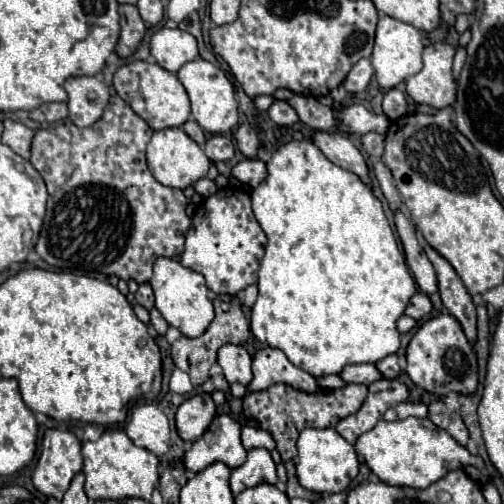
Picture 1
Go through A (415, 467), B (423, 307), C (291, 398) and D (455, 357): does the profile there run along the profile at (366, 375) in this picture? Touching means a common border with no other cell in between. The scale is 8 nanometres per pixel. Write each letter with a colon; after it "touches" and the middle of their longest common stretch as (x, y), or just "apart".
A: apart
B: apart
C: touches (358, 383)
D: apart

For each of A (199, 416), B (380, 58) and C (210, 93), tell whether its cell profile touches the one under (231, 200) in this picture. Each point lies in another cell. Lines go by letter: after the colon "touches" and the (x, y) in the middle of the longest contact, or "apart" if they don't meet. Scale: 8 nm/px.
A: apart
B: apart
C: apart

